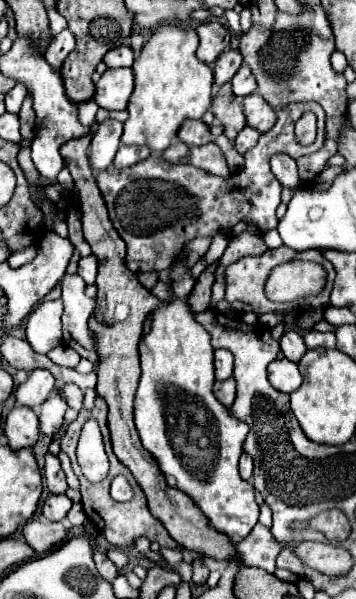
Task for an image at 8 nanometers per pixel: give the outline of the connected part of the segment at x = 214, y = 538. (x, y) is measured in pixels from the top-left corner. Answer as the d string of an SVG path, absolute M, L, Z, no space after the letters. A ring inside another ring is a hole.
M94 130L78 140L70 140L60 148L60 154L66 162L66 166L72 172L74 188L80 196L80 214L82 214L82 226L84 226L84 238L92 246L92 254L98 258L98 296L96 296L96 312L90 320L90 328L98 336L98 354L100 354L100 366L98 366L98 384L96 392L108 402L108 426L112 434L112 448L114 454L130 468L136 482L146 494L148 508L154 518L158 518L168 534L178 540L184 548L202 552L210 558L222 560L222 558L234 558L236 550L230 544L228 536L222 532L216 532L208 526L208 520L204 514L196 508L196 504L184 496L177 488L170 488L164 480L164 474L160 472L156 460L148 456L144 446L140 444L138 432L134 428L134 416L132 416L132 400L140 378L140 364L138 364L138 342L142 336L142 322L148 312L158 308L162 302L148 292L138 280L136 274L128 272L124 264L124 242L120 240L118 232L112 228L112 222L108 218L108 210L104 204L104 198L96 186L90 160L88 160L88 146L94 136Z

